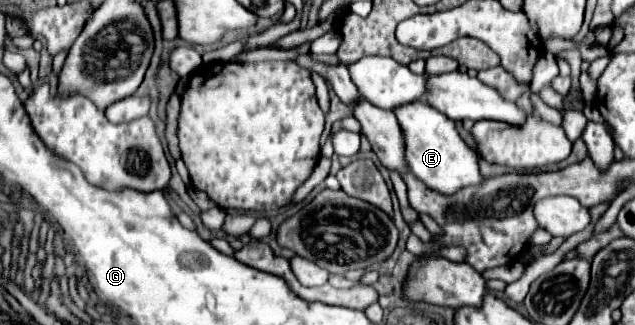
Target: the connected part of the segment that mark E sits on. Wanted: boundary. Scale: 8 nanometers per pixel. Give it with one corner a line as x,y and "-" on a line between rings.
425,101
399,105
397,109
393,109
393,113
397,115
397,121
405,137
405,163
409,171
417,179
421,179
427,187
433,187
445,195
451,195
461,187
477,185
483,181
479,173
477,155
459,137
455,123
447,115
441,115
441,111
437,111

